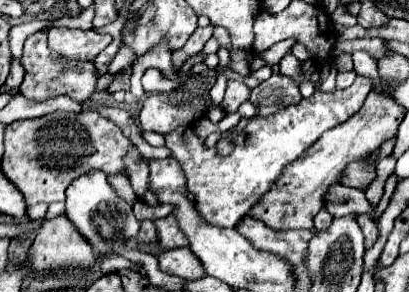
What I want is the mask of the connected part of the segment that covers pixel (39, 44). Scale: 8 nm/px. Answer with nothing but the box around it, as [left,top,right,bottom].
[20,31,100,101]

